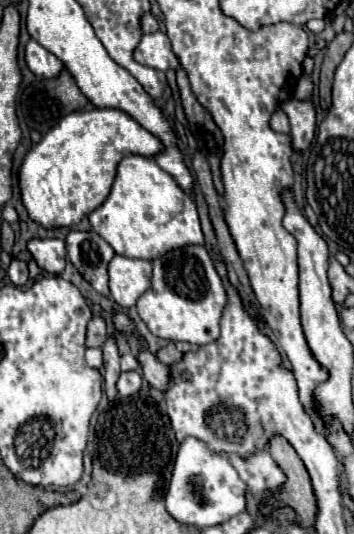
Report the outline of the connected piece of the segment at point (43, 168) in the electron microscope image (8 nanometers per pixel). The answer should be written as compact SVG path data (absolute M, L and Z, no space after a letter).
M94 108L90 112L72 112L24 156L24 164L18 170L22 204L28 216L44 228L74 226L106 200L116 166L124 156L154 156L160 148L160 140L122 110Z

